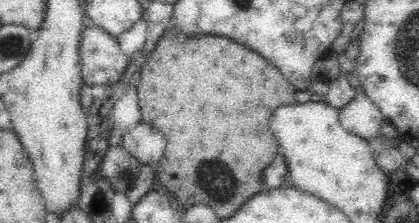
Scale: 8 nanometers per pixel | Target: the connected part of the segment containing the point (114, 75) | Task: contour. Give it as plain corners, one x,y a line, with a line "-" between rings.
99,26
84,28
79,46
82,78
87,85
117,83
128,65
116,37

